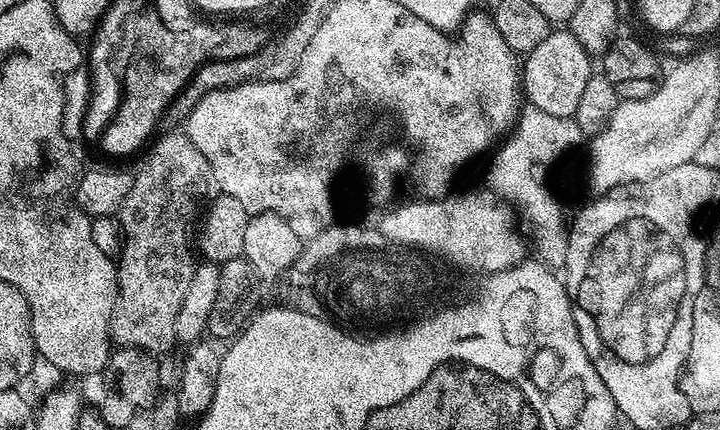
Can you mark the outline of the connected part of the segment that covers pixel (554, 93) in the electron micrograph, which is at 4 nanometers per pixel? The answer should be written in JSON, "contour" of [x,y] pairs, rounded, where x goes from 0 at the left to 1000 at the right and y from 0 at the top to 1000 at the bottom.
{"contour":[[[767,70],[761,86],[756,88],[747,107],[725,140],[725,214],[740,253],[753,265],[769,265],[769,274],[799,272],[803,256],[803,237],[808,228],[814,191],[825,174],[822,158],[824,133],[813,119],[808,105],[797,88],[794,74],[788,70]]]}

